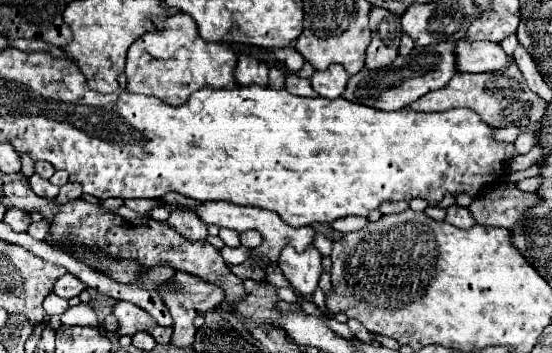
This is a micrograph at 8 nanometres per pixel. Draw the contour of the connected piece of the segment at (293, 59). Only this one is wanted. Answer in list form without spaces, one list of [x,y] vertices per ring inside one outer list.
[[[287,46],[287,48],[277,48],[277,50],[273,50],[275,52],[275,56],[277,56],[277,60],[279,62],[283,62],[285,66],[287,66],[287,70],[291,70],[291,72],[299,72],[301,70],[301,66],[303,66],[303,58],[301,58],[301,54],[293,48],[293,46]]]

